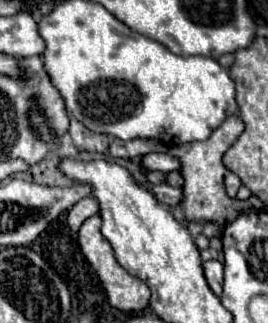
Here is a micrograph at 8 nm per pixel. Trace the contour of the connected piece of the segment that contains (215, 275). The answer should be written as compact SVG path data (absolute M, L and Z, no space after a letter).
M204 261L204 277L210 285L210 289L220 297L222 293L222 273L224 273L224 265L220 261Z

